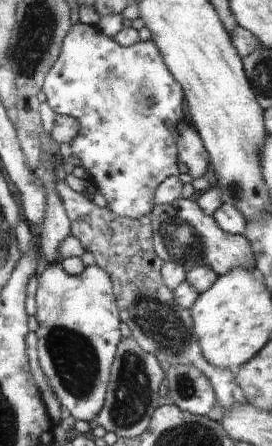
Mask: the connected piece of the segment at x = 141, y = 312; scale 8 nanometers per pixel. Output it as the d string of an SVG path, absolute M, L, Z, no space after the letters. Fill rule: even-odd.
M57 176L54 187L70 221L71 235L80 241L85 251L92 253L97 265L108 275L120 323L126 323L130 329L130 338L138 343L138 347L152 353L163 371L172 365L196 367L210 381L219 409L230 409L246 403L242 389L236 381L235 371L216 367L204 359L198 339L194 335L190 311L174 301L173 292L164 284L161 277L163 262L154 252L149 215L130 219L120 217L108 208L101 209L93 203L91 196L76 193L65 180L62 181Z

